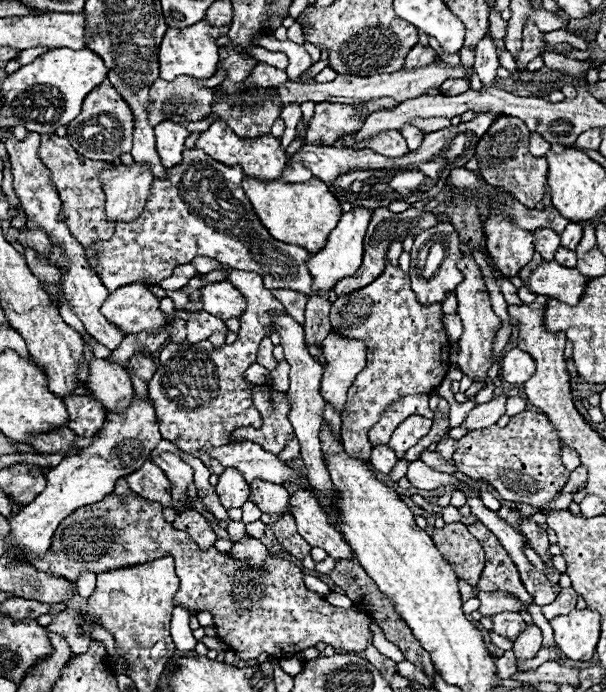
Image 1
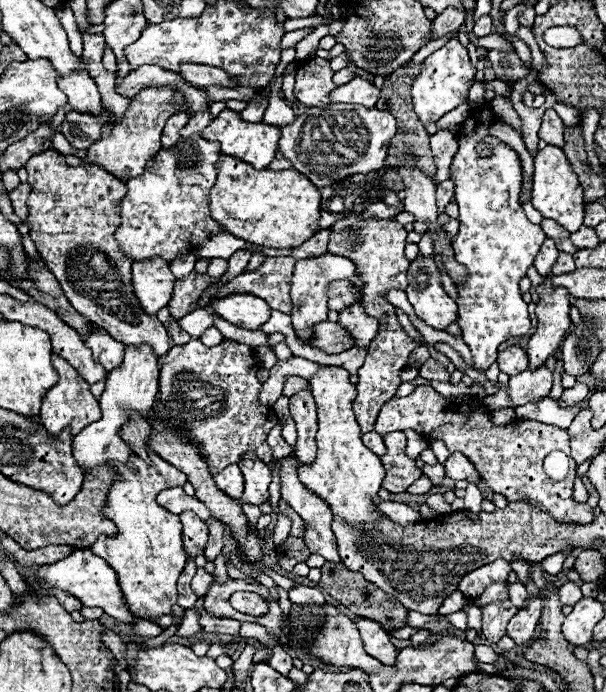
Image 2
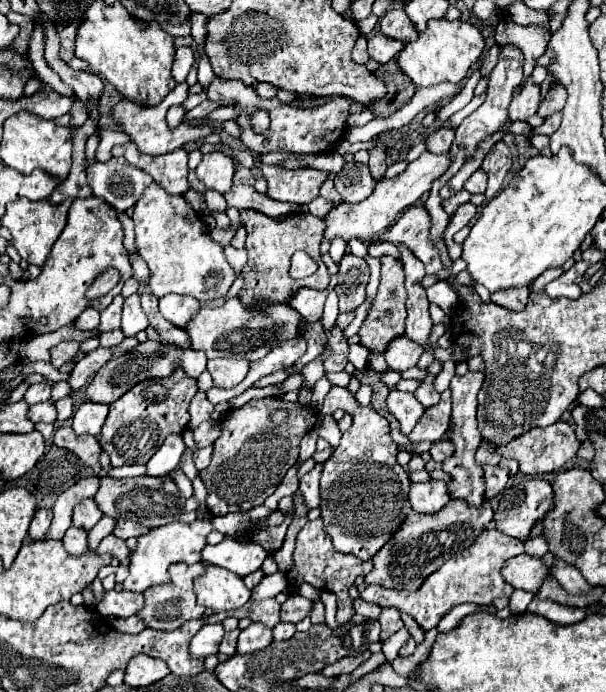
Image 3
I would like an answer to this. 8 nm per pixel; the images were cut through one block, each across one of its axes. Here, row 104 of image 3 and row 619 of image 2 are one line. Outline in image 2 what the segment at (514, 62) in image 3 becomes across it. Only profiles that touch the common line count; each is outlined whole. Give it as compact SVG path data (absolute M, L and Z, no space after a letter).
M510 600L484 604L480 610L482 610L482 634L490 642L498 642L506 634L506 624L510 616L518 612L518 608Z

